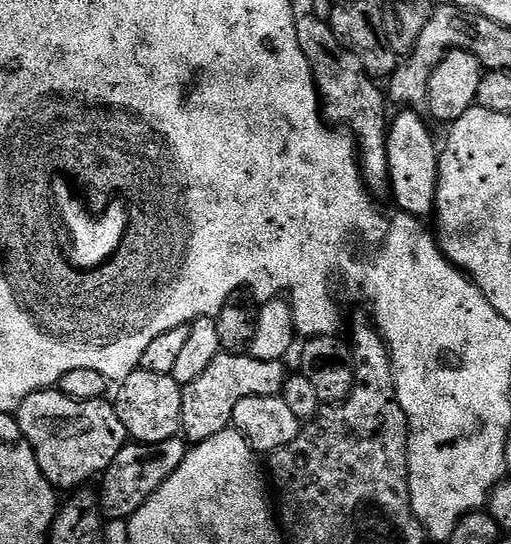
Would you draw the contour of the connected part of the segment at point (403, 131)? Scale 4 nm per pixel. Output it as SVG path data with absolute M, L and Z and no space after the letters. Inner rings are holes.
M402 109L399 115L389 120L386 132L386 156L390 166L390 190L394 195L394 203L403 215L411 215L413 219L425 220L425 215L433 216L438 205L438 164L440 162L439 144L434 144L434 135L430 132L431 124L425 118L421 119L419 112L414 109Z

